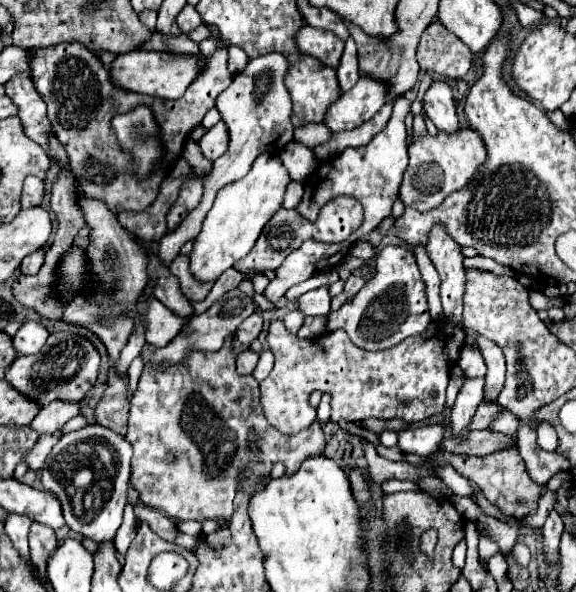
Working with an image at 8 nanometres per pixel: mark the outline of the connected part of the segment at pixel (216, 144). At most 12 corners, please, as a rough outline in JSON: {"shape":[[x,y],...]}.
{"shape":[[220,121],[198,143],[216,161],[228,147],[228,129]]}

